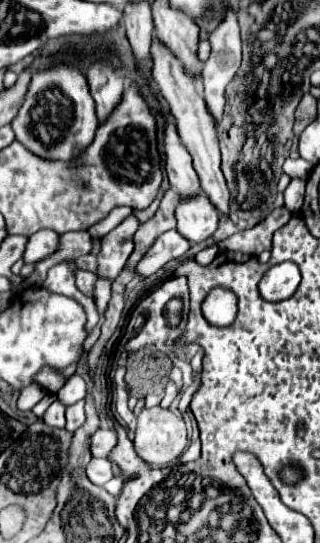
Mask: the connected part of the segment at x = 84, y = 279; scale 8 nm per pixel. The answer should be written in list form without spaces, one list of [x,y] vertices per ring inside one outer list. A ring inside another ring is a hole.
[[[78,268],[78,270],[74,272],[74,276],[76,276],[76,286],[78,286],[78,290],[92,296],[92,286],[94,286],[94,280],[96,280],[94,274],[90,274],[90,272]]]

